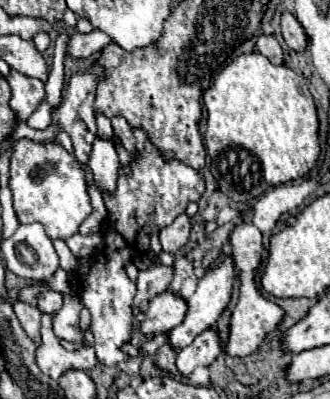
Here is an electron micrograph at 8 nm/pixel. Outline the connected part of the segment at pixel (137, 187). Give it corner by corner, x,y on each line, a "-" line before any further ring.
134,130
134,136
140,156
132,162
130,176
120,172
116,192
104,196
112,226
106,232
104,250
96,256
84,282
80,282
80,300
92,314
90,328
94,334
94,350
98,362
104,366
116,366
118,362
128,360
122,346
132,338
134,282
126,276
124,266
130,264
134,256
146,254
150,248
150,234
168,226
178,214
184,214
188,202
198,202
204,192
204,178
200,172
178,160
164,160
150,144
144,130

